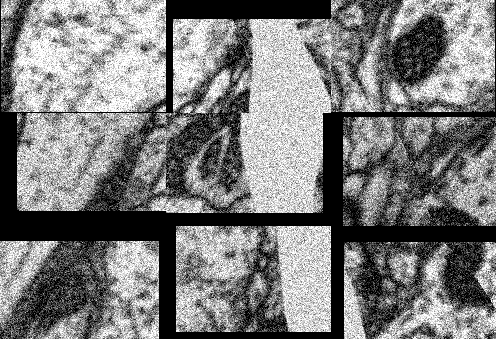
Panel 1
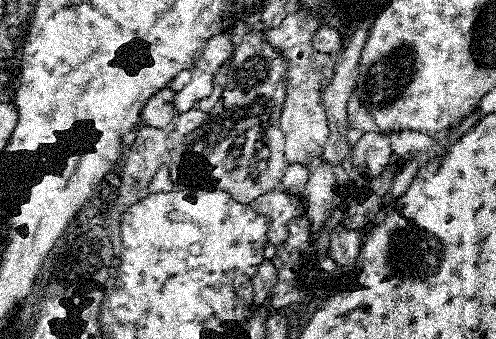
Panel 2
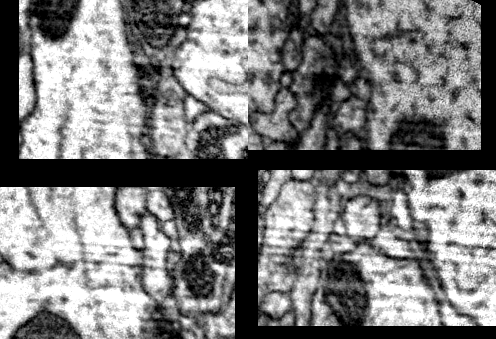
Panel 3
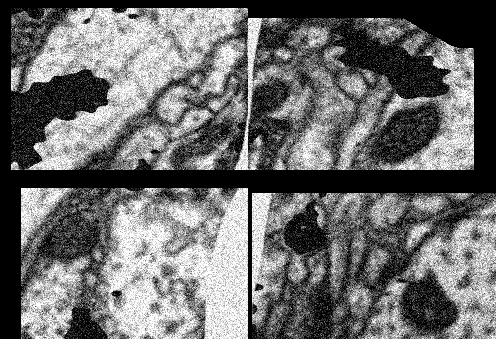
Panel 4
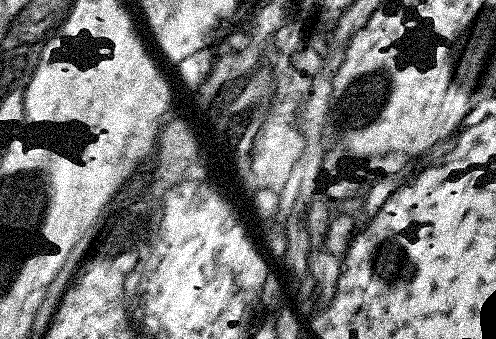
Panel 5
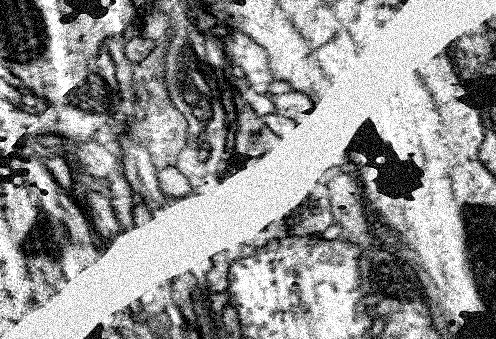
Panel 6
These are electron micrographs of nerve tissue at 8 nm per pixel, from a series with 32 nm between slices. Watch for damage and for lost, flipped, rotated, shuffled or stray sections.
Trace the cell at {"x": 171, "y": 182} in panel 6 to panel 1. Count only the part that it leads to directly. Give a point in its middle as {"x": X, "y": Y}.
{"x": 353, "y": 185}

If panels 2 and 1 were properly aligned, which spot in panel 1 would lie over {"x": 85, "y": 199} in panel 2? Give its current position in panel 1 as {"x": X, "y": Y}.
{"x": 92, "y": 201}

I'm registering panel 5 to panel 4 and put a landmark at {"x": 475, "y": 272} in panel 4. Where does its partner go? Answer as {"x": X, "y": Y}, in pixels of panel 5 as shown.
{"x": 439, "y": 222}

